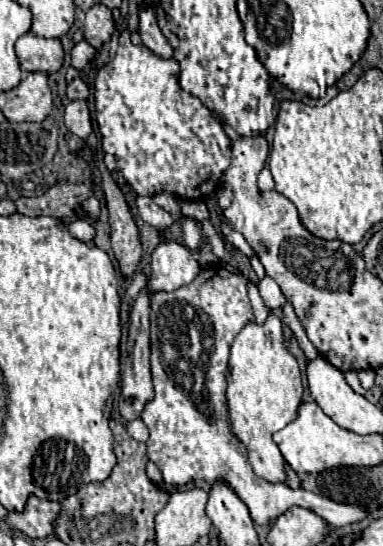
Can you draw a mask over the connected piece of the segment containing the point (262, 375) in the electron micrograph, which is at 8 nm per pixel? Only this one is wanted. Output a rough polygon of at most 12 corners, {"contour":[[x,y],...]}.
{"contour":[[281,319],[231,344],[227,406],[253,471],[285,481],[271,439],[297,417],[301,371]]}

